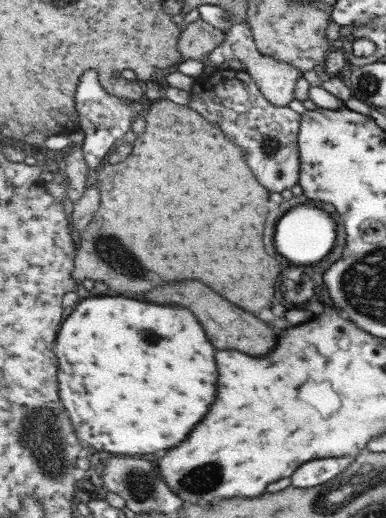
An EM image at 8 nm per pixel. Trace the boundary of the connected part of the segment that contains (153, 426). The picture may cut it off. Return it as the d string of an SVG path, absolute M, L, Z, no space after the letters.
M96 296L88 298L82 302L76 312L64 322L64 328L60 332L60 344L56 344L56 352L60 356L60 398L64 406L70 410L72 424L76 428L76 434L80 440L86 441L90 446L106 452L114 452L114 455L132 454L154 454L160 450L170 450L178 444L182 444L192 430L204 420L208 414L208 404L212 408L216 400L216 382L220 378L218 364L216 364L216 348L206 336L204 326L200 320L196 322L196 316L188 308L178 308L178 306L160 306L160 304L150 304L134 298L124 298L124 296Z

